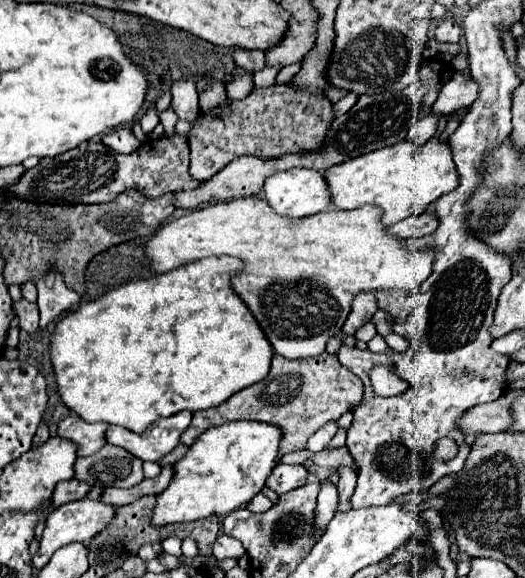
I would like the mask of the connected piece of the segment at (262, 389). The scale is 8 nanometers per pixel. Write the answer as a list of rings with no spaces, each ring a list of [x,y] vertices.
[[[321,353],[317,357],[309,359],[295,359],[289,361],[281,355],[273,355],[271,371],[269,375],[255,385],[249,385],[241,391],[237,391],[233,397],[229,397],[225,403],[195,411],[191,425],[181,435],[183,445],[191,445],[203,431],[229,423],[229,421],[261,421],[271,423],[281,429],[281,441],[279,441],[279,453],[275,465],[279,465],[279,459],[285,453],[305,449],[307,439],[321,429],[329,421],[337,421],[343,413],[353,411],[363,401],[363,383],[357,379],[347,367],[343,367],[337,359],[337,355]]]

